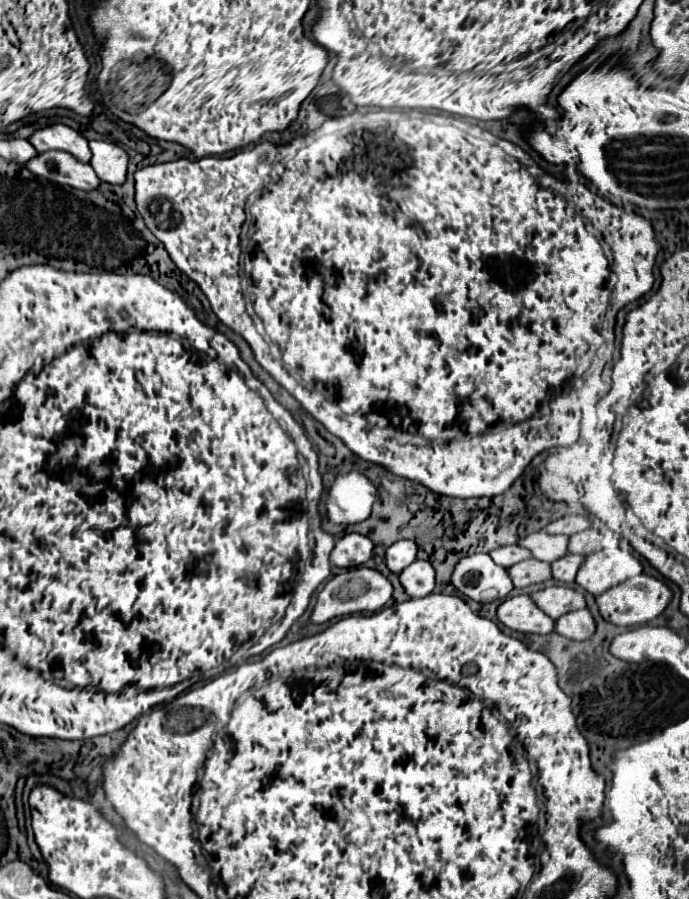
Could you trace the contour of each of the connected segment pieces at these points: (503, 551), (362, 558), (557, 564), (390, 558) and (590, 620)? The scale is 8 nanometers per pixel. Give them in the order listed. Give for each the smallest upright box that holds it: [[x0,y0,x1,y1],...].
[[490,545,532,569],[330,533,374,567],[552,553,584,583],[386,539,418,573],[556,609,596,641]]

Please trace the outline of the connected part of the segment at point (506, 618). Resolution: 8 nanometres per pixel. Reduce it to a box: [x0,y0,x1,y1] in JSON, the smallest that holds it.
[498,595,554,635]

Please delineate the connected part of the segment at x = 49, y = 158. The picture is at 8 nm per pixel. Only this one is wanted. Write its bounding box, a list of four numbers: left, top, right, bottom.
[26,151,102,191]

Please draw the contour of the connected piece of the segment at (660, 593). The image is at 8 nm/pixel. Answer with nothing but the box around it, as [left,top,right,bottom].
[596,573,672,627]

